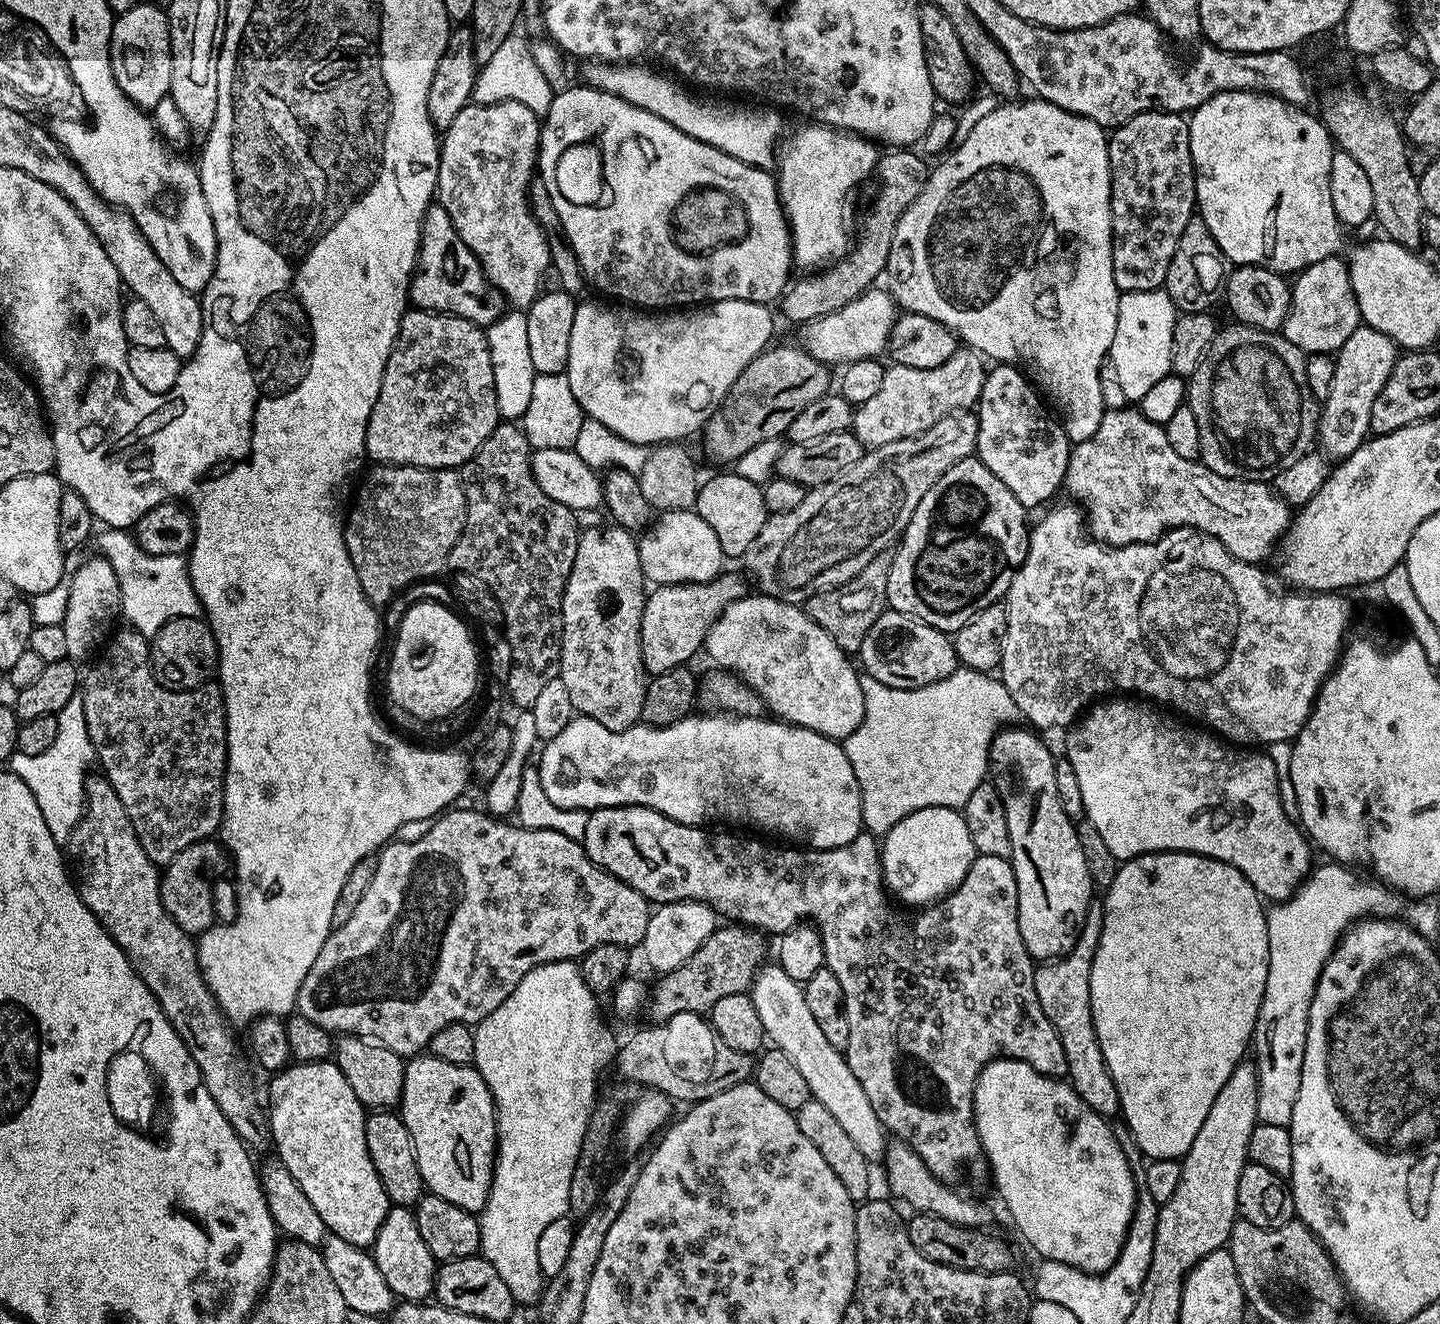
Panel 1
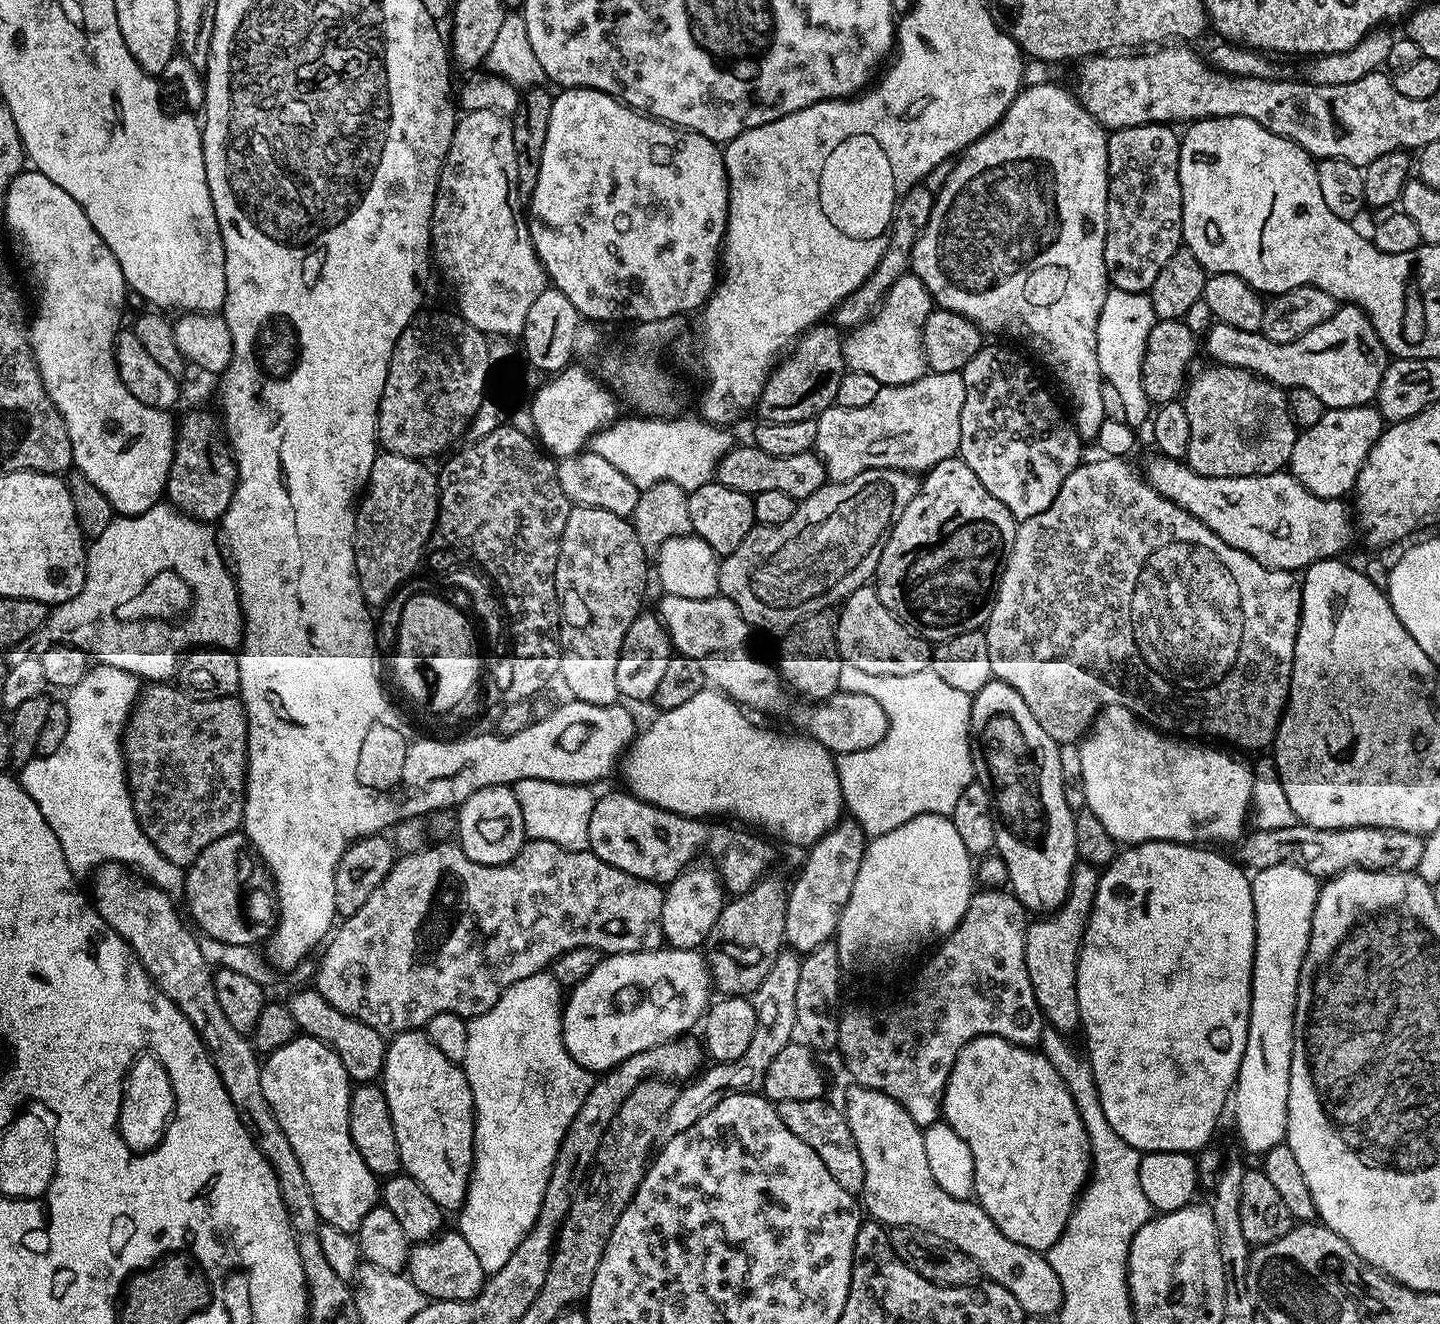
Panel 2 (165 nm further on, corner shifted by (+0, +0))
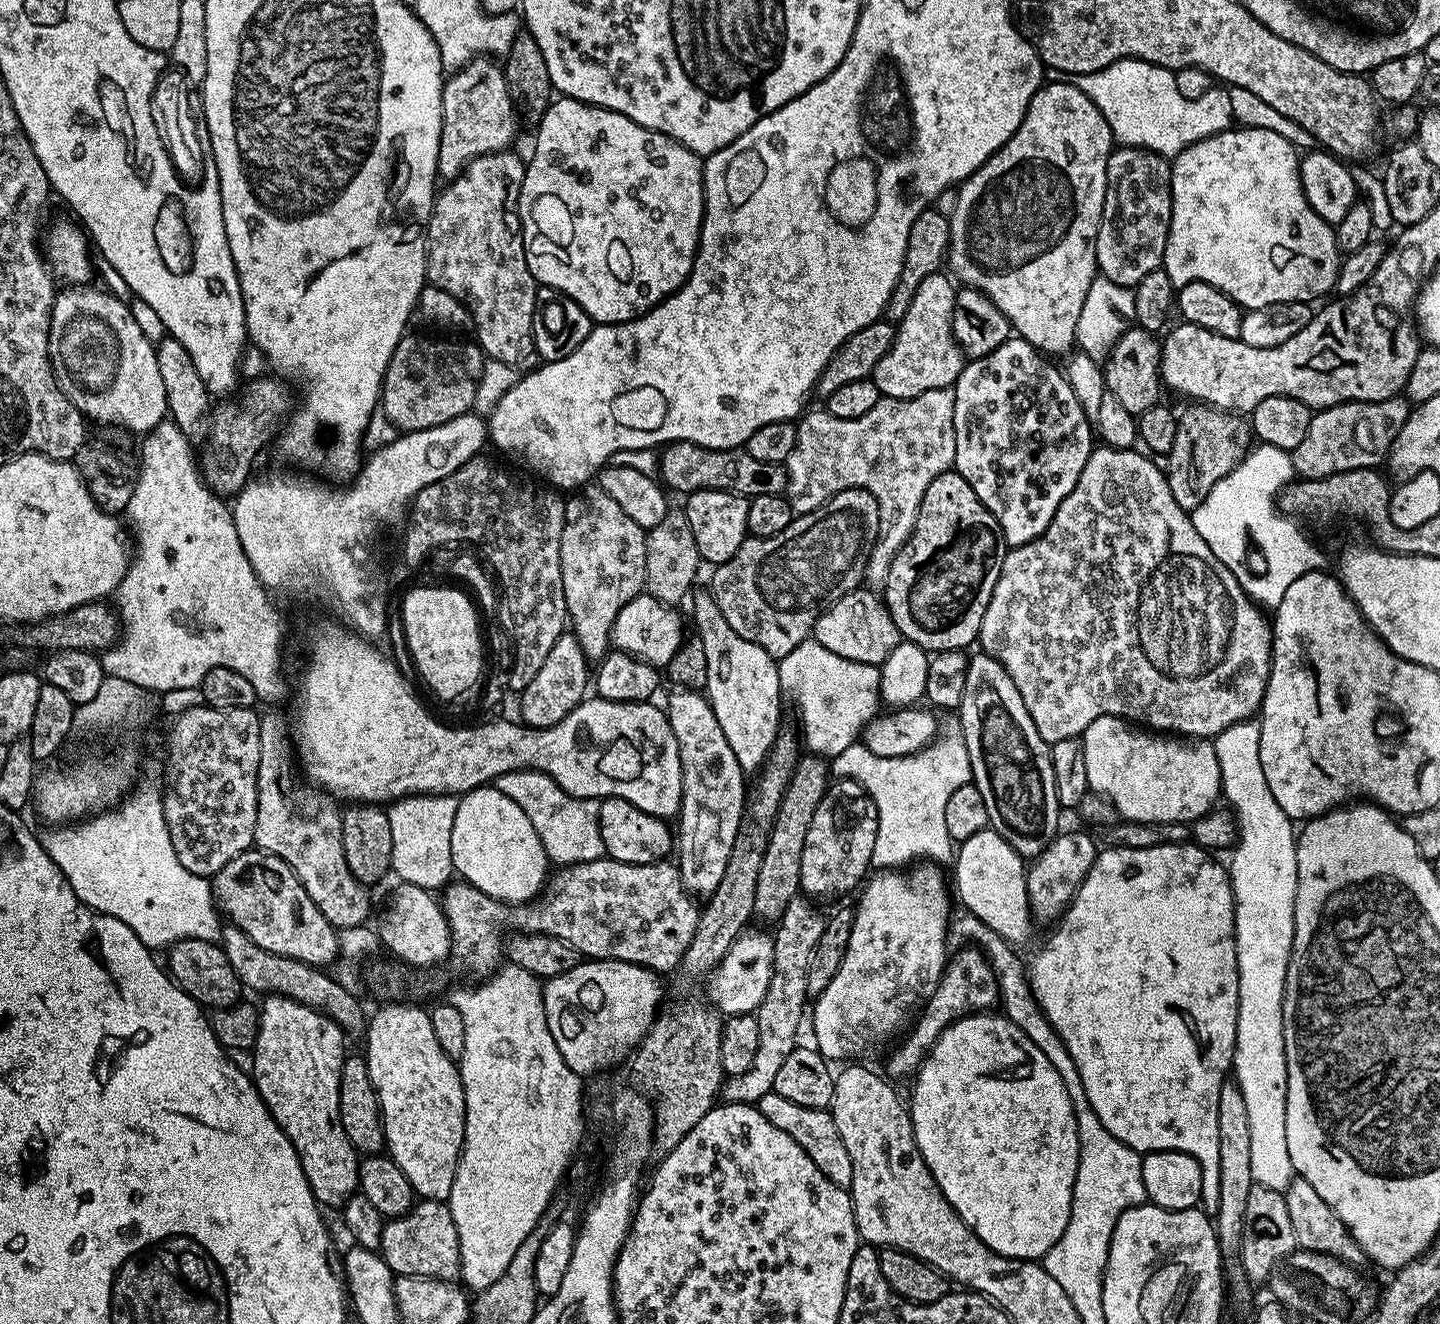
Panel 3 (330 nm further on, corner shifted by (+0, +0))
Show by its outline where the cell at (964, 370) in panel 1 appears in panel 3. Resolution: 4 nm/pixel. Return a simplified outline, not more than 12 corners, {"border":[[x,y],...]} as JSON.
{"border":[[952,388],[810,412],[786,461],[793,513],[874,494],[883,585],[922,494],[955,465]]}

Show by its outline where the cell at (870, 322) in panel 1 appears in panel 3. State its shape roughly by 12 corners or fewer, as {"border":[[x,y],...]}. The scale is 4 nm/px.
{"border":[[922,278],[870,379],[905,400],[952,388],[957,285]]}

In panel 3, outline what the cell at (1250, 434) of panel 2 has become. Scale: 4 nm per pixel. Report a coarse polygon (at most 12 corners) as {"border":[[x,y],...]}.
{"border":[[1181,411],[1166,457],[1174,502],[1191,514],[1254,437],[1243,415]]}

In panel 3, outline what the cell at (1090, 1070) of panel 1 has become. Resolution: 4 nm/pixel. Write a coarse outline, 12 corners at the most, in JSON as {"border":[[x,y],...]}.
{"border":[[1061,831],[1027,865],[1028,910],[1059,921],[1098,855]]}

